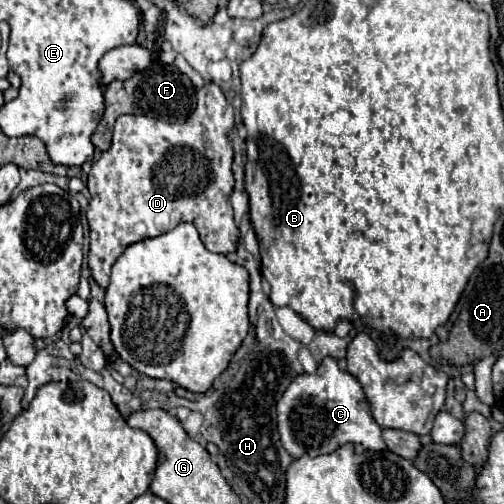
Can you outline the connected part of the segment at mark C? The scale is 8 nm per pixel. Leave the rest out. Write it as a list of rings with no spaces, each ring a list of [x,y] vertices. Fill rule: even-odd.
[[[326,357],[314,375],[298,375],[276,409],[282,445],[294,459],[300,459],[300,455],[328,455],[346,443],[352,443],[356,453],[386,449],[382,429],[370,413],[370,403],[360,383],[350,373],[340,371],[332,357]]]

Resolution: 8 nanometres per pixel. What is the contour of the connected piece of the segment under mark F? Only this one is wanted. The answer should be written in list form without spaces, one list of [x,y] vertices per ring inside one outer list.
[[[152,63],[148,69],[138,71],[124,83],[122,81],[110,83],[104,91],[106,109],[92,135],[92,145],[98,147],[100,151],[106,151],[110,147],[112,125],[118,115],[134,113],[134,115],[150,115],[150,117],[170,121],[170,123],[184,123],[188,119],[188,115],[192,113],[192,109],[196,107],[194,93],[196,93],[196,89],[190,85],[186,75],[182,75],[174,65],[160,65],[160,63]]]

